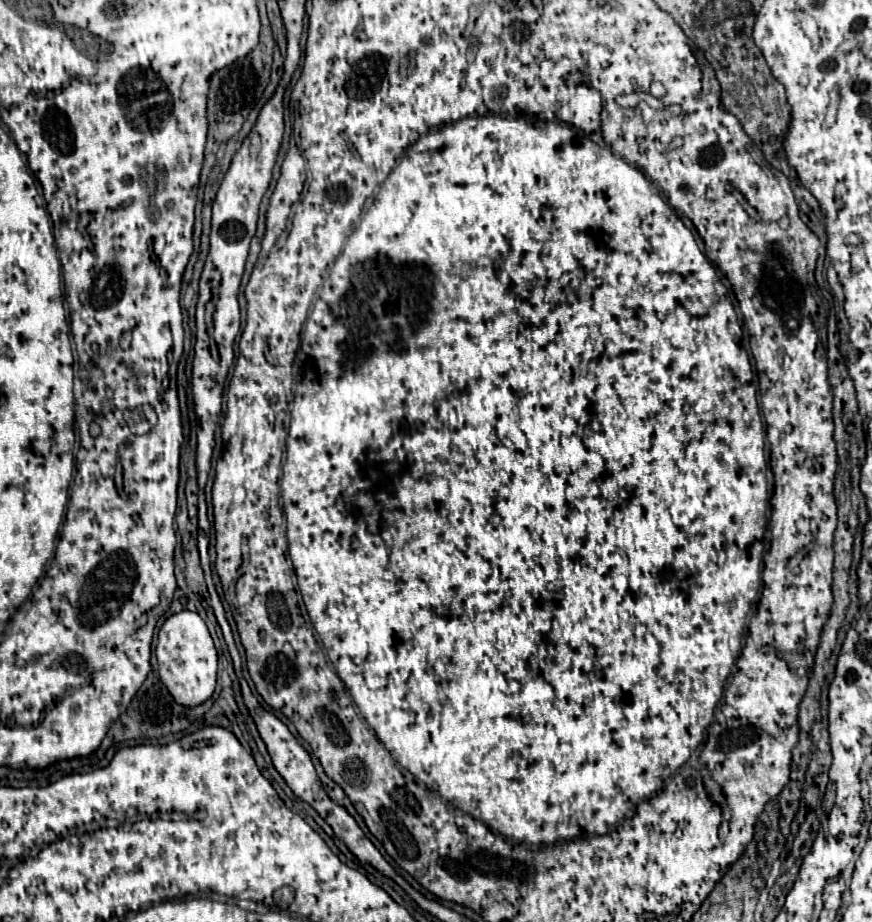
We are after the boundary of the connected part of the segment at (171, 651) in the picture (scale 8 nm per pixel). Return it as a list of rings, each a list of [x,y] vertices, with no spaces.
[[[180,611],[164,621],[164,625],[158,631],[156,659],[158,659],[160,679],[168,687],[176,703],[184,707],[196,707],[212,697],[216,687],[218,657],[208,627],[198,613]]]

